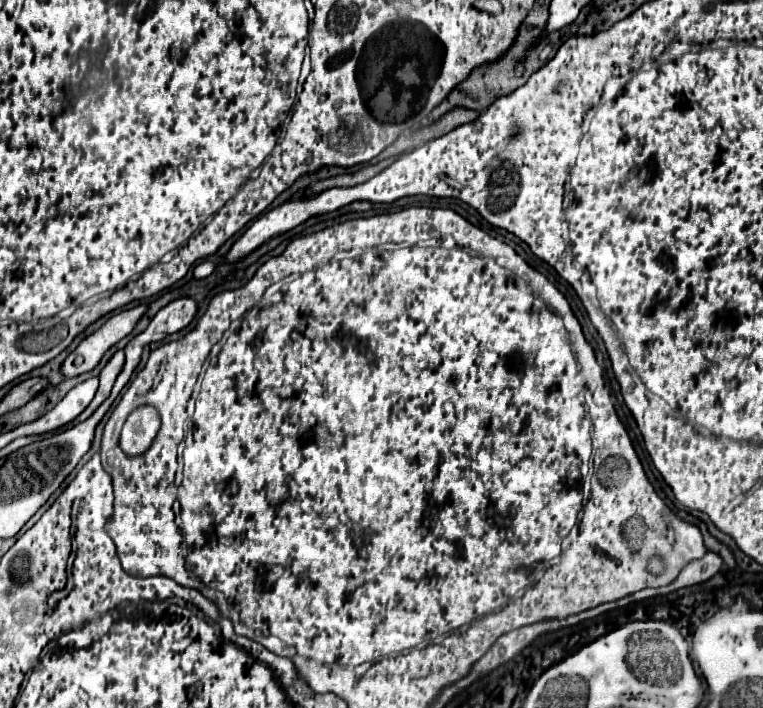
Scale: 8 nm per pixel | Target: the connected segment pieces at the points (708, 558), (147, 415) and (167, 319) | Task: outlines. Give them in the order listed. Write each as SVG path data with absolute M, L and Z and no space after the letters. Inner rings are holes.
M706 552L706 556L702 560L694 560L690 562L682 572L680 576L666 586L666 590L670 592L676 592L680 588L688 588L688 586L694 586L694 584L702 584L706 580L710 580L714 574L718 574L722 570L723 561L722 558L718 558L718 554L712 554L712 552Z
M140 406L138 410L134 410L126 418L120 434L122 452L126 452L126 456L130 458L142 456L142 452L146 452L152 446L158 434L158 426L160 426L160 418L154 406Z
M178 298L178 300L170 302L168 306L164 306L152 318L150 326L124 348L128 352L132 352L132 372L140 364L144 344L160 342L166 338L166 334L176 334L176 332L184 330L196 318L196 312L198 312L198 302L192 298Z

